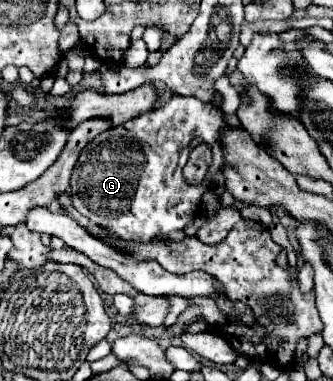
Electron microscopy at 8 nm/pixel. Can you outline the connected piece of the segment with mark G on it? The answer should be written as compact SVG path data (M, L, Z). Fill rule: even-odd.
M172 96L170 102L98 134L86 144L72 170L70 188L74 208L122 240L150 242L158 232L182 230L200 212L202 194L210 190L210 178L220 172L222 148L218 146L218 134L224 128L222 112L212 104L198 98ZM198 144L210 146L212 166L204 182L192 186L182 176L180 154Z

